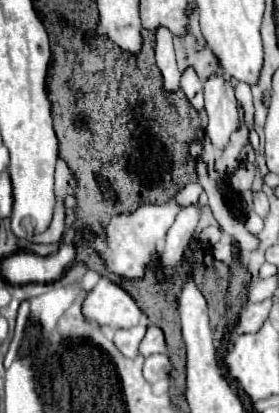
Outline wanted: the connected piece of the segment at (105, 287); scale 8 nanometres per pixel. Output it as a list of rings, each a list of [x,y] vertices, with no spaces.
[[[100,278],[100,282],[86,296],[82,304],[82,314],[90,322],[114,328],[132,328],[142,322],[144,316],[132,296],[108,278]]]

